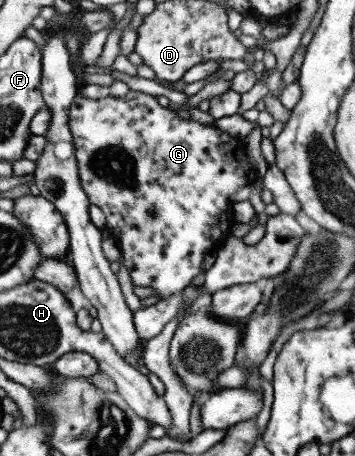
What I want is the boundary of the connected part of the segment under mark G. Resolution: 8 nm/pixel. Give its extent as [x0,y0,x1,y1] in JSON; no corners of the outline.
[68,90,254,299]

